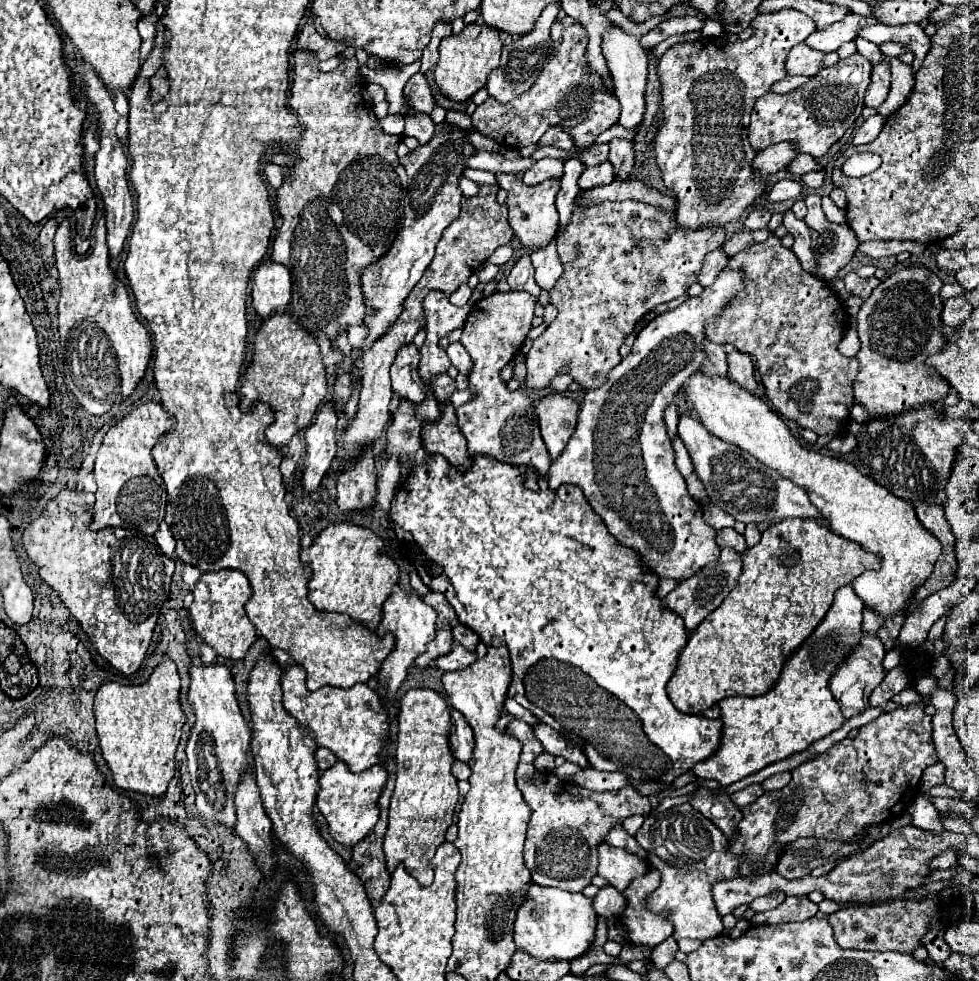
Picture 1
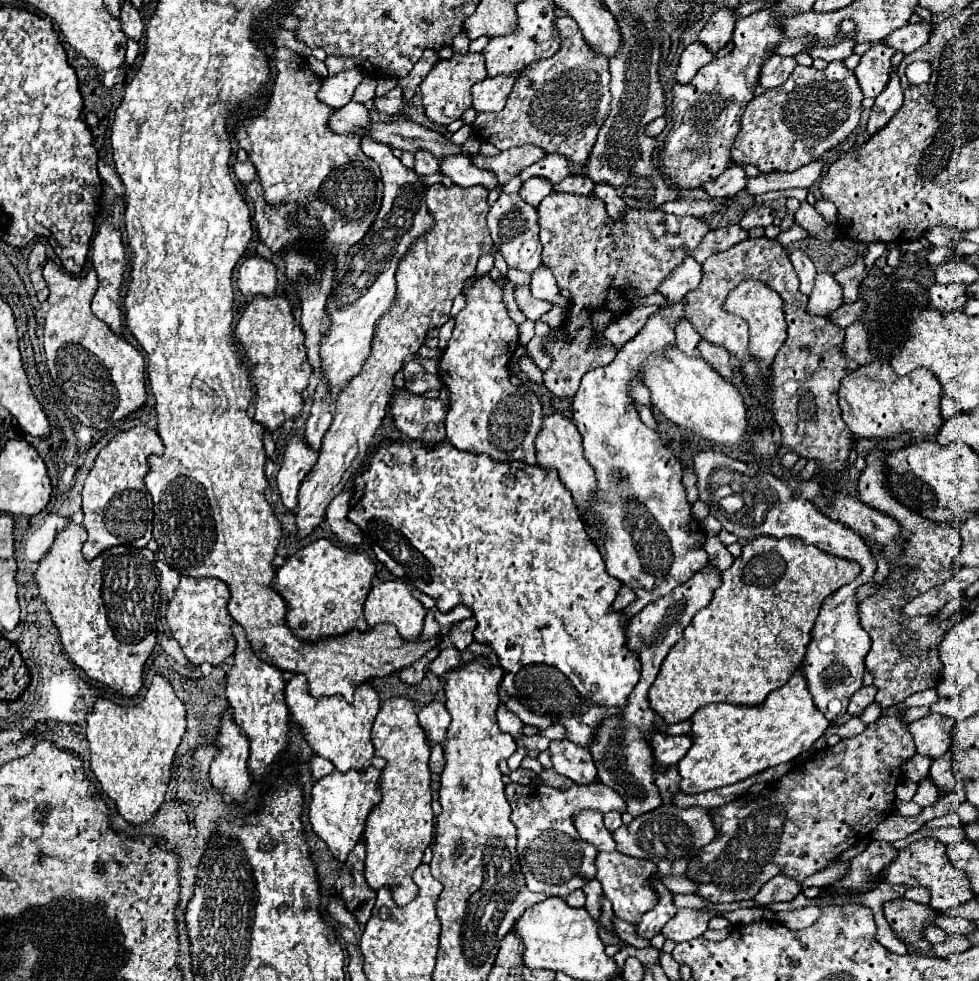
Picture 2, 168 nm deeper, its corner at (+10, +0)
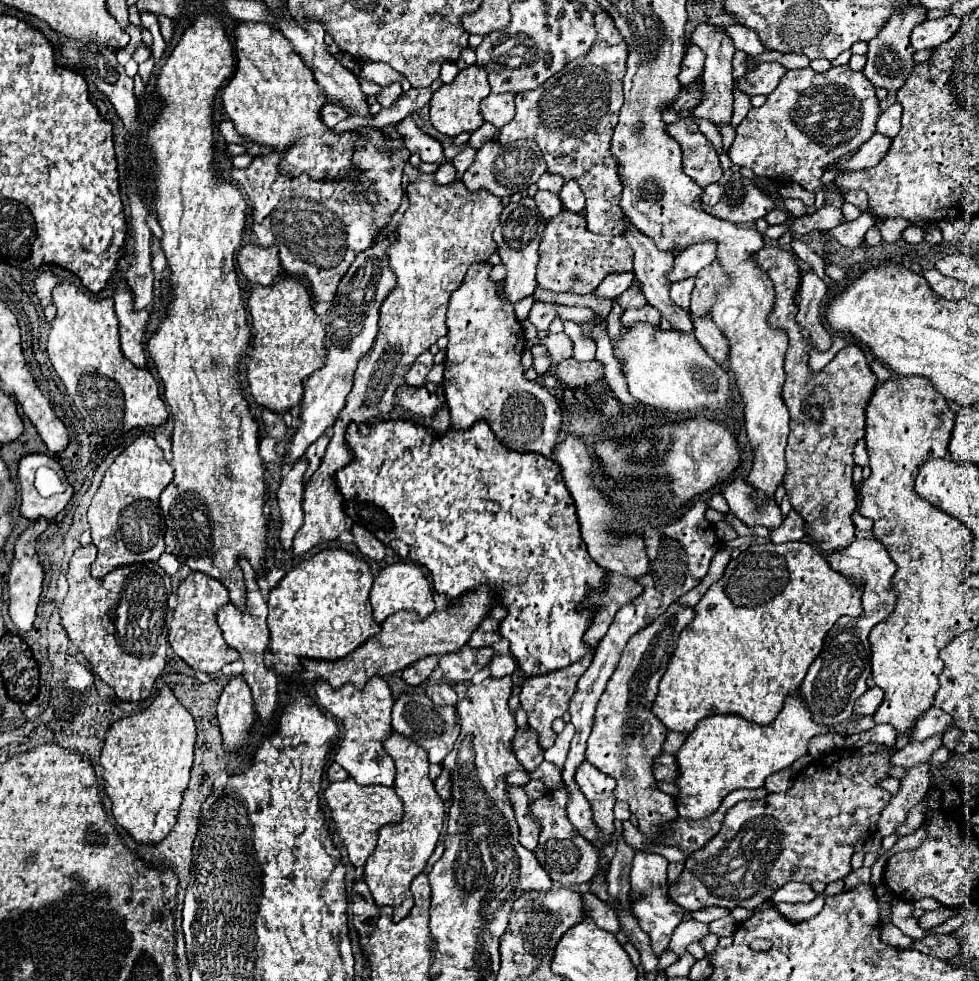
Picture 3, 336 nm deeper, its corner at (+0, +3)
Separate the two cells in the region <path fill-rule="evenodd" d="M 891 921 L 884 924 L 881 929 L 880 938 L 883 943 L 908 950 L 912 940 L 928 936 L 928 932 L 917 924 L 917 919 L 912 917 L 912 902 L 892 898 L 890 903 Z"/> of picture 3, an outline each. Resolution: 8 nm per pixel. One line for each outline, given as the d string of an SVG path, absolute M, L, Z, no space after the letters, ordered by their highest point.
M892 898L890 906L890 922L893 923L895 927L901 929L905 935L912 937L912 940L921 939L929 935L926 930L919 927L919 924L917 924L917 919L912 917L912 902Z
M888 922L882 926L880 938L883 943L896 947L897 949L908 950L912 943L912 937L905 935L901 929L895 927L893 923Z

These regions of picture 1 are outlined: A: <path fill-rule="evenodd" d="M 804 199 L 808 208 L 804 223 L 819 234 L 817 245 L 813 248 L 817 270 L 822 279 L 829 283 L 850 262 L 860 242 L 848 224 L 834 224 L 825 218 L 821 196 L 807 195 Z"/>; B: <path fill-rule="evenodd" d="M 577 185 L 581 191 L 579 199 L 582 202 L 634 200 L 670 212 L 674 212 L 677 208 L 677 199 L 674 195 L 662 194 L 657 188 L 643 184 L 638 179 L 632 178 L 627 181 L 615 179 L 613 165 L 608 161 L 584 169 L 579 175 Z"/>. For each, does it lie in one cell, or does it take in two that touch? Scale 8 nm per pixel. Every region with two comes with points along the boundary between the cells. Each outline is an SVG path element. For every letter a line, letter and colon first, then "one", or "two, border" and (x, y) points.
A: one
B: two, border (614, 178), (605, 185), (591, 187), (581, 192)

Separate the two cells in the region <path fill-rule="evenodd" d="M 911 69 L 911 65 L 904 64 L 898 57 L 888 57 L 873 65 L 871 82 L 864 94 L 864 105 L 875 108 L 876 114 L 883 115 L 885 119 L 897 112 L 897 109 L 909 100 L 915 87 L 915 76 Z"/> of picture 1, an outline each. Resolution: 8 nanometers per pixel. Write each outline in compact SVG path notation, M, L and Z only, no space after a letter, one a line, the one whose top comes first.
M898 57L887 59L892 74L891 87L883 104L876 109L876 114L883 115L885 119L909 100L916 83L911 65L904 64Z
M887 58L881 60L879 64L873 65L871 82L864 94L864 105L879 108L889 94L891 79L892 74Z

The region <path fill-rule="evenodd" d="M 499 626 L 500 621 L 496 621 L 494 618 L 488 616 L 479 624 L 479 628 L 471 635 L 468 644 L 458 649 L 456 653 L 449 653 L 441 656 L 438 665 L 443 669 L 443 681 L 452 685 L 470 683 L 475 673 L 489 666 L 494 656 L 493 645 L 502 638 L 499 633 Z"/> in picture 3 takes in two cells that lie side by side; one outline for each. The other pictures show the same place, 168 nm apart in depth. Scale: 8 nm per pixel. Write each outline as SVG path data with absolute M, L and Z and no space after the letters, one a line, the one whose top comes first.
M487 617L479 624L479 628L469 638L469 647L481 648L493 646L502 637L499 633L500 621Z
M469 644L456 653L443 655L438 664L443 669L443 681L452 685L470 683L475 673L489 666L493 656L493 646L471 648Z

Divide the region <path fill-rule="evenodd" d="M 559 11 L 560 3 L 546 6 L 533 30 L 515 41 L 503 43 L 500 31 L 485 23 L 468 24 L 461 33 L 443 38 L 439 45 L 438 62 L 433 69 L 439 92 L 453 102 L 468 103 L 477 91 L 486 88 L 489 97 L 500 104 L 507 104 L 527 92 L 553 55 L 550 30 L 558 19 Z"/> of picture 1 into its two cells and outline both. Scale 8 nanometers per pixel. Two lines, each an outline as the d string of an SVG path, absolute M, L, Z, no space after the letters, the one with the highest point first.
M560 3L546 6L531 32L520 36L518 40L504 43L499 66L495 70L491 70L486 79L486 90L490 98L495 99L500 104L507 104L523 92L527 92L535 83L544 65L548 64L548 60L551 59L554 52L550 30L552 24L558 19L559 11Z
M485 23L468 24L459 34L451 34L443 38L439 45L438 62L433 69L434 81L439 92L453 102L468 103L474 94L486 88L486 79L491 70L495 70L500 63L502 46L500 31Z

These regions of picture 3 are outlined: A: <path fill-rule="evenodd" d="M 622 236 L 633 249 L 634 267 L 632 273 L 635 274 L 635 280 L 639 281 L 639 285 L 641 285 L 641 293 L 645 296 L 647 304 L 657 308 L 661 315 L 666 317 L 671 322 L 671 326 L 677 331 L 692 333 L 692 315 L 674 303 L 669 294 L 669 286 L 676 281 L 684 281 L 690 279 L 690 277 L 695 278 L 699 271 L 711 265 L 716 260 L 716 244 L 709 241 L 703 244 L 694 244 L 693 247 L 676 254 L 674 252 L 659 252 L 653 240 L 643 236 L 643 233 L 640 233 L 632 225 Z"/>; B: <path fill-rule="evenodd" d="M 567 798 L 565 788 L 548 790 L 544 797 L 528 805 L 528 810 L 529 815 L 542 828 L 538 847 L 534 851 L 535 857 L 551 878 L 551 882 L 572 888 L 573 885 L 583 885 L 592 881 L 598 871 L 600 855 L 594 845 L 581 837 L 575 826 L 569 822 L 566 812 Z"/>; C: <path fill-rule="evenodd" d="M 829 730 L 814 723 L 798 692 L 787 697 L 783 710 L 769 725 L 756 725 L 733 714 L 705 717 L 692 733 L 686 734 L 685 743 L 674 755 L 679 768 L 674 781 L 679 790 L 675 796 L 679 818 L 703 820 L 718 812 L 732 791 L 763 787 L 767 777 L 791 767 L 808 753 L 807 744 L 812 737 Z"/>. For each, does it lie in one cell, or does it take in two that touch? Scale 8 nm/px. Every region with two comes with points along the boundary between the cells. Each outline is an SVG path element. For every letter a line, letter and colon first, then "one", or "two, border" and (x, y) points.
A: two, border (675, 253), (672, 265), (665, 273), (666, 279), (670, 283)
B: one
C: one

